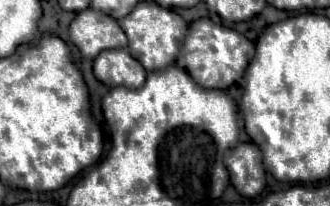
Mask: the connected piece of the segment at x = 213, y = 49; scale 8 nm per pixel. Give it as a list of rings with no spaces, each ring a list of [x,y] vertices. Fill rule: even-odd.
[[[197,19],[189,25],[189,33],[181,47],[181,65],[203,89],[229,89],[243,77],[253,55],[255,45],[245,35],[223,25],[215,25],[211,19]]]

